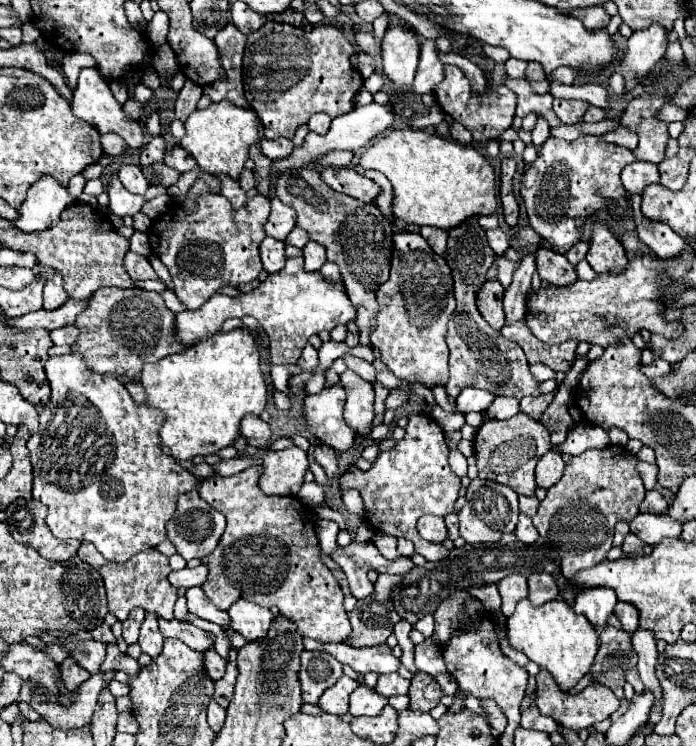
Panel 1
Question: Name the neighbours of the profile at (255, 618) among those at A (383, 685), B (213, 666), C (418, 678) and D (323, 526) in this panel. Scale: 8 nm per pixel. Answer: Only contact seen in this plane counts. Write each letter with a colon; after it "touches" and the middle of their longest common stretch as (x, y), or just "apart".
A: apart
B: apart
C: apart
D: apart

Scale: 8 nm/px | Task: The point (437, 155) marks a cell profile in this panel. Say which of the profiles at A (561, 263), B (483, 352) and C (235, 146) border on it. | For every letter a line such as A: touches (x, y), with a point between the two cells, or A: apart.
A: apart
B: touches (463, 221)
C: apart

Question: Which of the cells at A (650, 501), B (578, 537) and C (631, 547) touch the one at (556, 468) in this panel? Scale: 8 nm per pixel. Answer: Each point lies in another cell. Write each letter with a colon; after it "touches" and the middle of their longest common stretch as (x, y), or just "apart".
A: apart
B: touches (559, 479)
C: apart

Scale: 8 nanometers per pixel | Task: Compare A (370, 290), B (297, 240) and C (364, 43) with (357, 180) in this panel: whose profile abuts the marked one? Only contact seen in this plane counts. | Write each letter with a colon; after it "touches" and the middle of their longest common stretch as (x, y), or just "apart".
A: touches (341, 191)
B: apart
C: apart

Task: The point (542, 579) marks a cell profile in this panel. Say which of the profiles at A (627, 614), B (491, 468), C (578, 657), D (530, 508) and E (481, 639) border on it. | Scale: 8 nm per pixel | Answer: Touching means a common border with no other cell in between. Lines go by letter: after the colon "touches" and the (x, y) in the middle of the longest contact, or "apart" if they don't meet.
A: apart
B: apart
C: touches (539, 605)
D: apart
E: apart

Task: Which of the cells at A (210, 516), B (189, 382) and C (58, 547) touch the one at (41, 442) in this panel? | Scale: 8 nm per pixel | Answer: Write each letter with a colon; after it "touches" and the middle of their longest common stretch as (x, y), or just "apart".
A: touches (176, 510)
B: touches (158, 430)
C: touches (48, 524)

